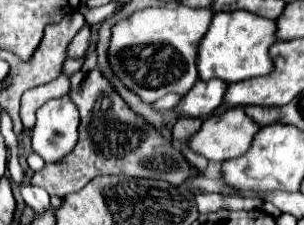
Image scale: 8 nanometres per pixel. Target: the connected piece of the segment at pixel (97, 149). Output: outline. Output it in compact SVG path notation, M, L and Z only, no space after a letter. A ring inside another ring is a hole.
M98 66L86 74L78 90L70 92L70 98L80 110L80 140L68 158L46 164L42 170L34 172L28 180L32 186L40 186L48 194L66 196L70 192L80 192L90 180L104 174L166 180L174 186L184 186L194 176L194 168L172 140L164 138L152 124L138 116L102 76ZM104 102L108 102L108 106Z

